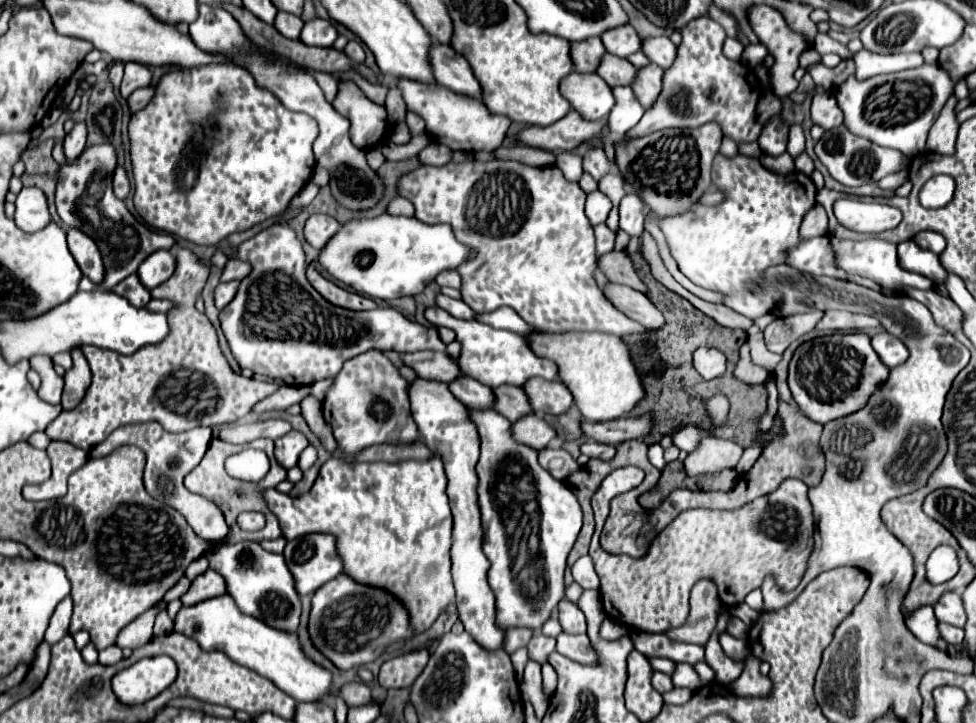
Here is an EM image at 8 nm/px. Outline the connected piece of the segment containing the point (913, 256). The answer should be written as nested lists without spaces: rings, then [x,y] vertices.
[[[914,240],[898,244],[898,264],[908,272],[934,280],[934,284],[944,284],[948,278],[948,270],[940,264],[940,258],[930,250],[922,250]]]

